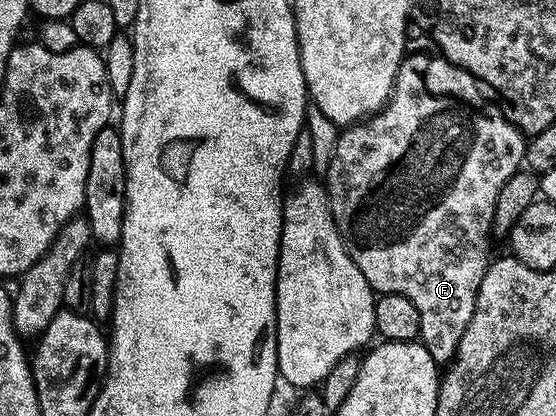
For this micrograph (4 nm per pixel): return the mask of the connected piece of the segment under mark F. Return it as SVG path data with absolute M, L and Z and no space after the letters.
M416 52L405 55L400 63L400 69L396 75L396 85L392 87L392 94L387 104L375 116L345 127L340 132L340 137L334 150L334 158L327 169L326 187L328 200L332 203L332 217L336 219L336 228L340 231L340 237L344 239L346 250L350 258L362 270L366 282L370 282L373 292L377 294L402 294L418 306L420 315L419 343L434 358L438 366L447 366L456 359L456 351L462 342L462 334L466 334L466 326L470 326L470 318L474 314L474 306L478 298L478 290L482 286L482 278L486 274L492 252L492 240L494 233L494 202L498 202L498 190L502 190L506 178L510 174L521 171L526 160L526 136L519 128L515 128L505 117L499 103L492 104L488 112L480 101L478 93L472 89L473 77L462 71L457 64L452 64L446 57L433 54L427 56L424 52Z

